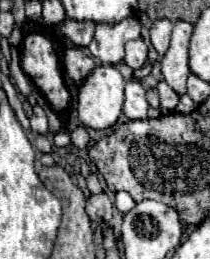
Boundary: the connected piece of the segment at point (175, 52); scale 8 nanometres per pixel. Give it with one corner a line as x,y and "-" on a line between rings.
177,21
175,27
173,27
171,45
169,45
165,57
161,59
163,77
165,77
165,81
169,83
169,87
177,95
185,95
185,91
187,91
187,77
191,75
191,71
189,71
189,57
187,57
187,47
189,47
191,33
193,33
193,25
191,23

